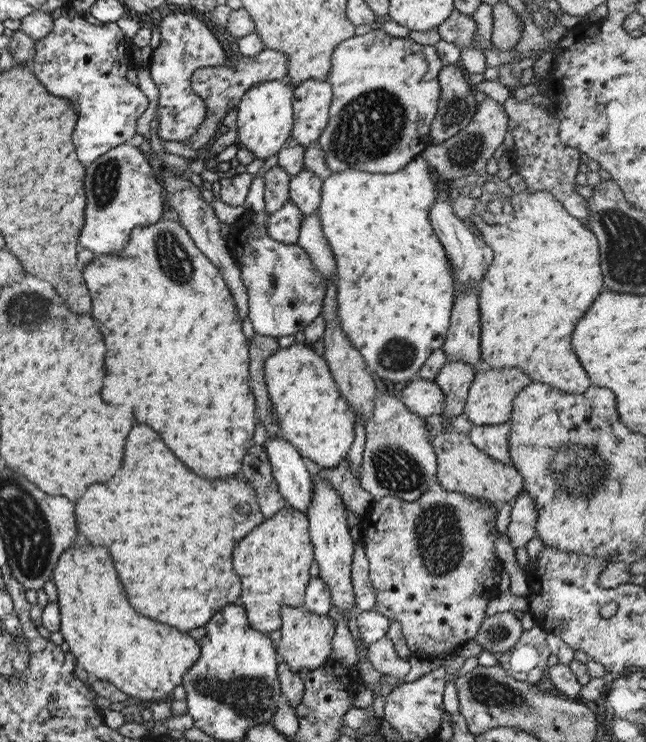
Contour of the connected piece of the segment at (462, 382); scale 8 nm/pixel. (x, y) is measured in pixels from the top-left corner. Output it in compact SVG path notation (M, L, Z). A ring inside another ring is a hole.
M445 362L437 372L434 383L443 394L443 411L445 419L455 418L463 412L469 385L475 376L475 370L467 362Z

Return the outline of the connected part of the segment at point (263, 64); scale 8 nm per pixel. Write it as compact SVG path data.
M263 49L253 57L242 57L235 60L235 64L229 66L206 66L194 70L190 77L190 88L203 100L205 104L205 117L195 129L195 133L185 139L183 146L191 150L208 149L214 139L226 131L223 118L227 112L231 112L239 104L242 94L255 84L280 81L284 79L287 70L287 56L277 50Z

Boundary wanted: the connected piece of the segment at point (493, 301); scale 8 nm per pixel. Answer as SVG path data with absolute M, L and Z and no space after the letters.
M547 191L513 193L508 201L513 213L505 225L484 223L478 210L468 218L493 254L478 288L480 360L487 368L519 368L531 383L541 382L567 394L581 394L591 386L591 380L571 350L571 333L603 286L599 242Z

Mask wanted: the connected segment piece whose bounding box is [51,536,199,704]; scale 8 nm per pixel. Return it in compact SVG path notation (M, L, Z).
M75 536L73 546L59 556L59 561L51 572L51 582L57 589L59 632L65 644L68 644L68 652L73 654L79 668L83 668L94 679L113 684L128 698L147 704L164 701L172 695L175 686L181 685L183 674L195 664L199 656L199 642L187 633L171 630L161 622L157 624L135 614L123 596L121 582L117 580L107 552L103 548L83 546L83 542L85 540L82 537Z

